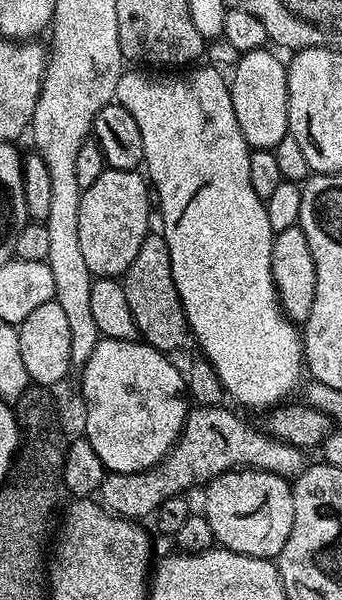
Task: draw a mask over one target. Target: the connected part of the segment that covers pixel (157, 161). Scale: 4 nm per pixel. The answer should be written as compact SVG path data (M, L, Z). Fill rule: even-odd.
M201 66L187 69L185 72L158 72L162 74L145 74L142 71L145 69L142 68L134 68L138 70L127 69L118 81L116 100L124 108L128 108L128 112L132 112L132 117L136 119L136 124L140 124L140 136L144 140L144 156L142 157L144 170L152 183L153 193L156 195L157 213L164 220L164 228L160 233L168 244L168 252L172 260L172 280L176 280L176 292L180 292L180 300L186 313L186 324L193 341L194 338L198 341L198 346L202 349L199 351L212 364L223 391L229 397L231 394L240 405L251 406L254 410L260 409L261 406L273 408L285 403L289 399L286 397L297 388L298 381L300 381L299 386L303 381L302 335L299 327L282 313L282 303L279 302L278 293L274 287L274 281L272 280L272 244L274 243L275 233L272 224L268 224L265 201L260 196L256 196L256 192L252 192L252 180L248 176L248 160L250 159L251 147L246 145L244 136L240 132L240 124L236 124L236 112L232 108L232 96L227 79L224 74L222 78L220 71L213 70L210 66Z

